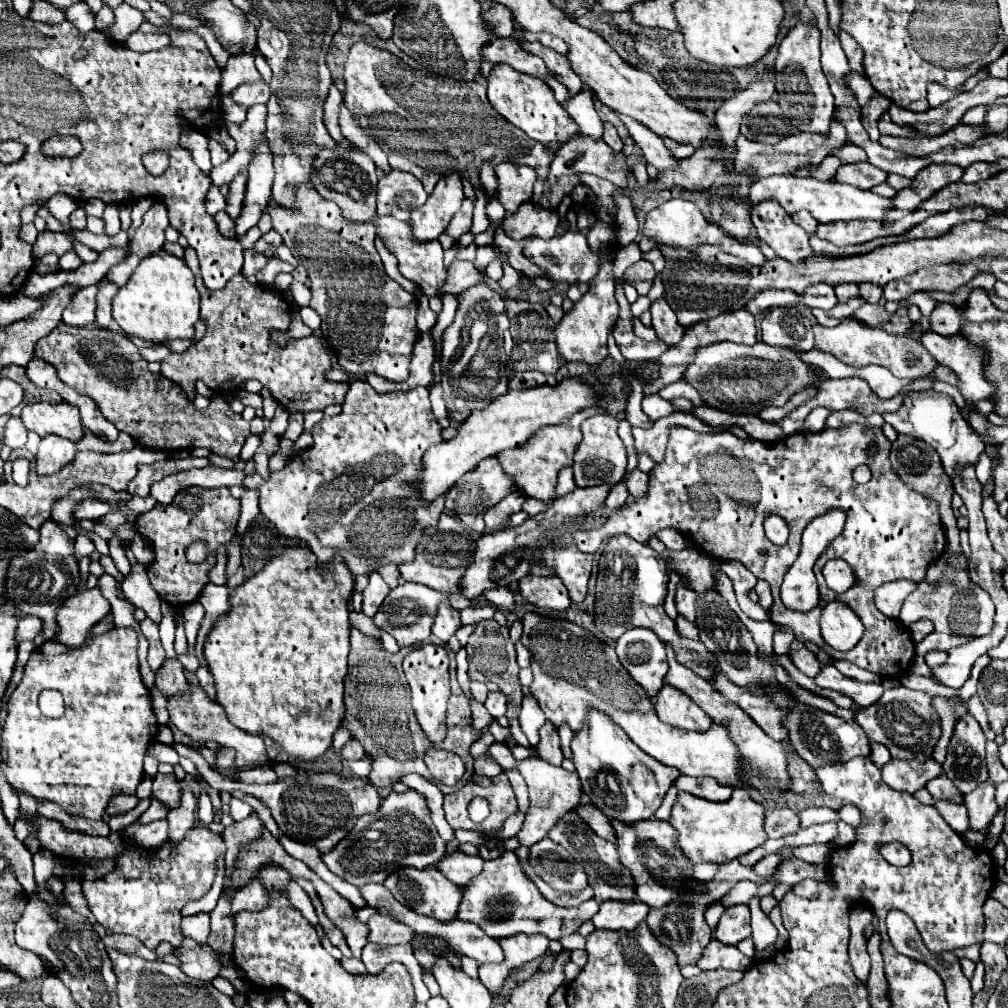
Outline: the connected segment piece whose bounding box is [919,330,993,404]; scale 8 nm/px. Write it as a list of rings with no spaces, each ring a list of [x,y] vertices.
[[[931,330],[921,332],[919,342],[939,364],[951,368],[959,376],[959,390],[965,400],[975,404],[977,400],[991,398],[993,386],[983,376],[983,364],[987,362],[987,356],[981,348],[965,342],[959,334],[945,338]]]

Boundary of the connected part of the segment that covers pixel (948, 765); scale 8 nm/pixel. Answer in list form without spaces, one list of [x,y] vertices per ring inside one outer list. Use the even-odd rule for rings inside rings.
[[[971,712],[957,720],[943,766],[961,794],[975,790],[979,782],[989,778],[985,766],[985,734]]]

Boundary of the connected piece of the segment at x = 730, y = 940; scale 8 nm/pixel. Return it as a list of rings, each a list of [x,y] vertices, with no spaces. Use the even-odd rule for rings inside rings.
[[[739,904],[739,906],[731,906],[723,912],[717,930],[715,930],[715,938],[723,944],[737,944],[745,938],[751,936],[751,926],[749,926],[749,906]]]

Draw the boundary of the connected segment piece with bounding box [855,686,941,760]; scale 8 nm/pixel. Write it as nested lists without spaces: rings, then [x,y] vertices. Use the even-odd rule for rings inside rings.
[[[905,686],[885,690],[883,696],[879,698],[879,702],[875,702],[869,708],[859,708],[855,718],[857,718],[859,726],[865,730],[865,734],[901,734],[899,738],[903,738],[903,732],[923,734],[923,738],[915,744],[885,744],[889,748],[891,756],[897,758],[897,760],[917,758],[919,752],[923,752],[923,758],[929,758],[931,752],[933,752],[933,746],[937,744],[937,740],[941,736],[939,718],[937,718],[937,712],[931,706],[931,696],[925,694],[925,692],[909,690]]]

